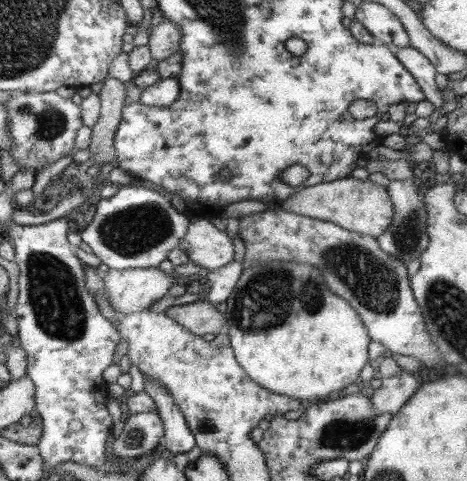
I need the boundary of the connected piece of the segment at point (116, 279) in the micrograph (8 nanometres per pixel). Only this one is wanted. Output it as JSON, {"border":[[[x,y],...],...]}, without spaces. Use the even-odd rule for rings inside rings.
{"border":[[[109,269],[103,275],[107,299],[114,310],[131,315],[150,308],[168,292],[168,288],[182,282],[175,273],[164,274],[161,269]]]}

